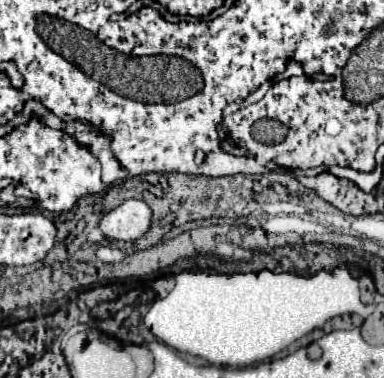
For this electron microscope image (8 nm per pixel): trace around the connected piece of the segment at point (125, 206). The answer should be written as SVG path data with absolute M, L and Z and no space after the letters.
M128 199L114 211L102 217L100 231L108 239L136 241L144 237L152 223L152 209L144 201Z

